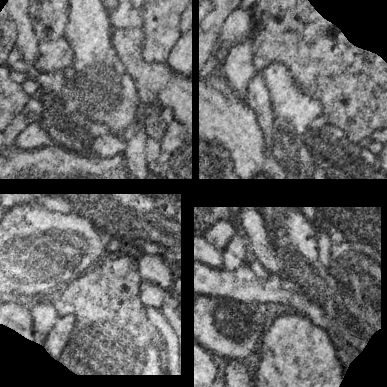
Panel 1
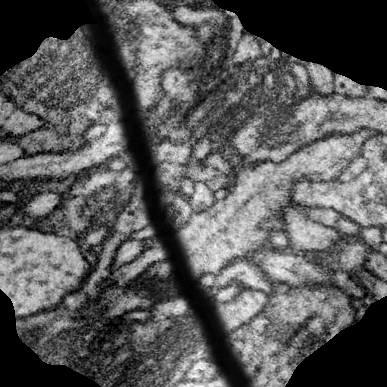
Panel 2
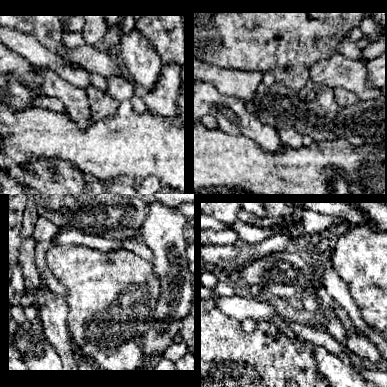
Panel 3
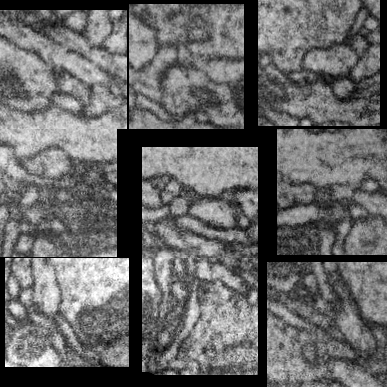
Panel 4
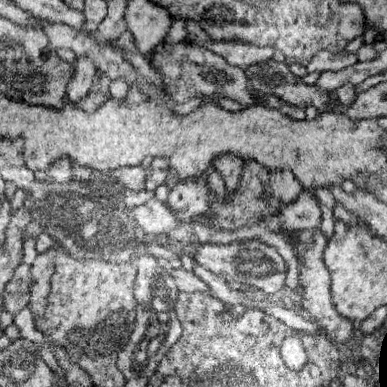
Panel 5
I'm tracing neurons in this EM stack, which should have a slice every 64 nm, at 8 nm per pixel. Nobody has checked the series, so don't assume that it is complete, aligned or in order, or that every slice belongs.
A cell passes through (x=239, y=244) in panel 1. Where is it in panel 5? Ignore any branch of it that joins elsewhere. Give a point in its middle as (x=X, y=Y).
(x=231, y=170)

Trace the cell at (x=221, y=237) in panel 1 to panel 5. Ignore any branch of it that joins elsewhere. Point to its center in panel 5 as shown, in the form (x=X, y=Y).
(x=188, y=199)

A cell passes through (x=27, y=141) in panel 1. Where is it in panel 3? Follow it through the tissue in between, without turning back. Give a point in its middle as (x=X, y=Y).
(x=45, y=231)

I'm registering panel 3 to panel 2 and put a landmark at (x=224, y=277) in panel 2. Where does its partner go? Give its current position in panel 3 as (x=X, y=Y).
(x=199, y=112)

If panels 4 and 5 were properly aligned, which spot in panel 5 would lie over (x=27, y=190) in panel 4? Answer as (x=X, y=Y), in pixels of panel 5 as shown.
(x=39, y=193)

